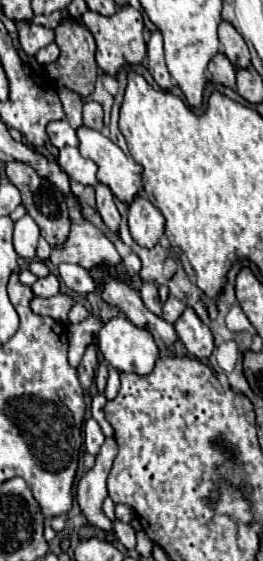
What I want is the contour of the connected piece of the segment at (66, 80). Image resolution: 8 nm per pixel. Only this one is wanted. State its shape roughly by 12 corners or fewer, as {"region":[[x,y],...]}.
{"region":[[79,23],[55,29],[61,55],[47,75],[87,97],[95,89],[95,39]]}

